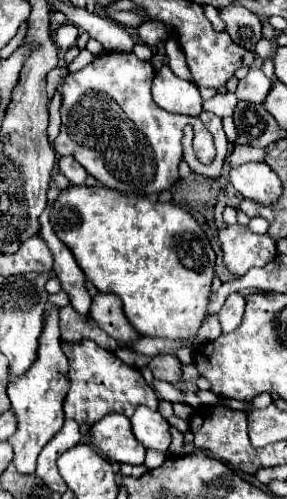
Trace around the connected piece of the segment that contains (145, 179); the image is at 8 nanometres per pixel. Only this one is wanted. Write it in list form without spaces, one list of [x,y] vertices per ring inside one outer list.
[[[110,53],[94,57],[84,69],[68,73],[60,85],[62,105],[62,129],[54,141],[54,149],[60,155],[72,155],[84,165],[84,169],[96,177],[102,185],[120,193],[150,195],[170,189],[178,181],[178,163],[182,161],[182,127],[205,127],[198,116],[176,115],[160,109],[150,95],[150,83],[154,79],[154,67],[150,61],[140,61],[134,53]]]

